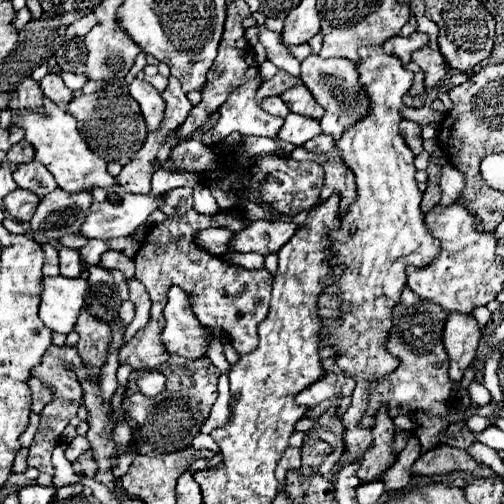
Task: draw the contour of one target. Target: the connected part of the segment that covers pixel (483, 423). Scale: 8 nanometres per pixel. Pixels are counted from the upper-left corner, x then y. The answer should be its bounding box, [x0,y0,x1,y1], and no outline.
[465,416,493,434]

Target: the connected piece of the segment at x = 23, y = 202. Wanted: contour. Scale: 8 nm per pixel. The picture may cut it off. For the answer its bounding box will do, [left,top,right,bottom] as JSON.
[3,188,39,222]

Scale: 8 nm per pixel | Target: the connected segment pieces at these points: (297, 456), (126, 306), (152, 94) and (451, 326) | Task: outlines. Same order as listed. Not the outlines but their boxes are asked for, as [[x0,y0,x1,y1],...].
[[275,448,301,484],[119,300,135,326],[129,78,165,132],[443,314,481,382]]

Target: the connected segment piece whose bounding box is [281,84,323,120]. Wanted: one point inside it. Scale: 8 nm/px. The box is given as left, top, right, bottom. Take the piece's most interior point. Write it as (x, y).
(299, 100)

